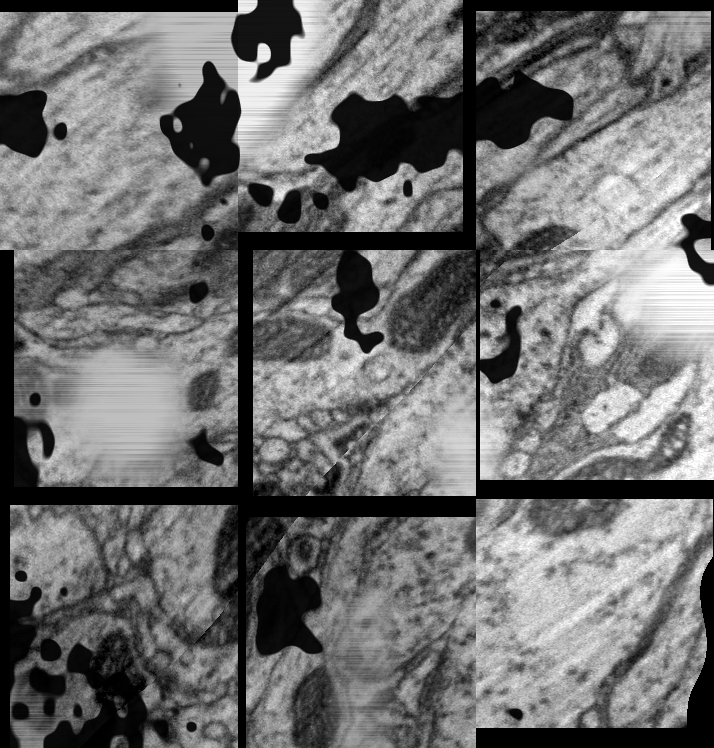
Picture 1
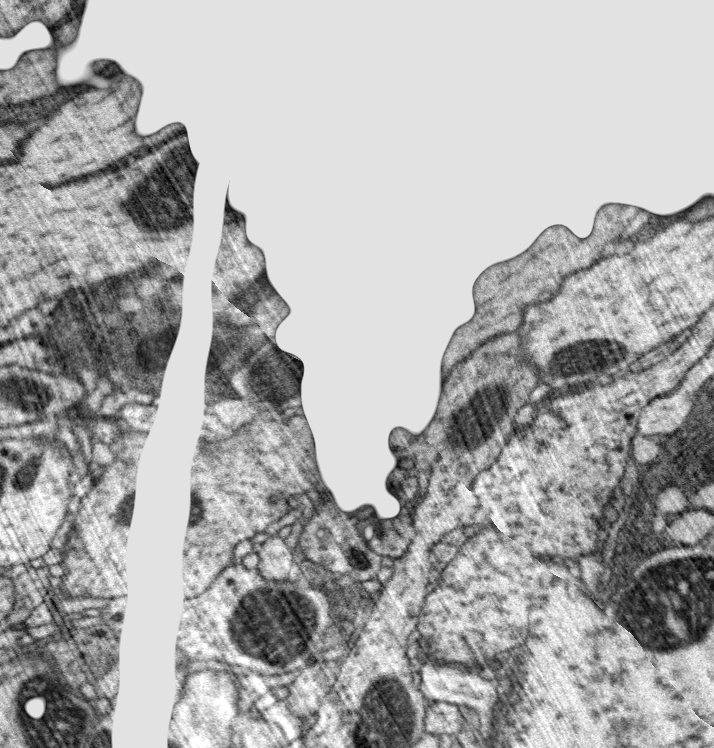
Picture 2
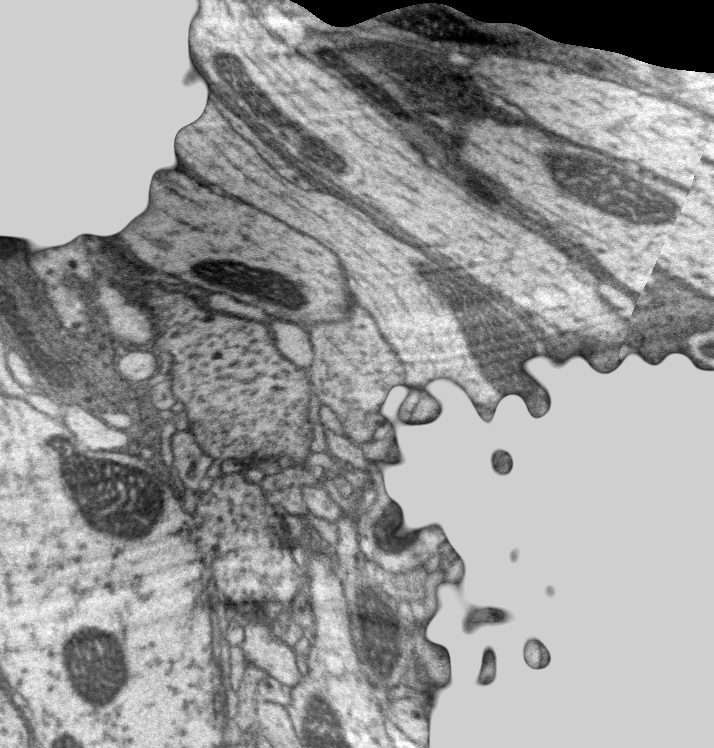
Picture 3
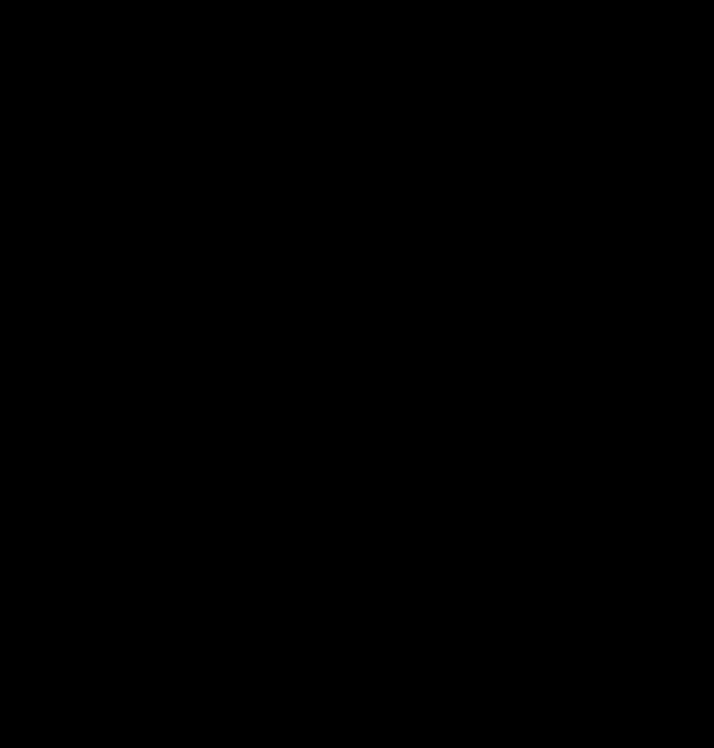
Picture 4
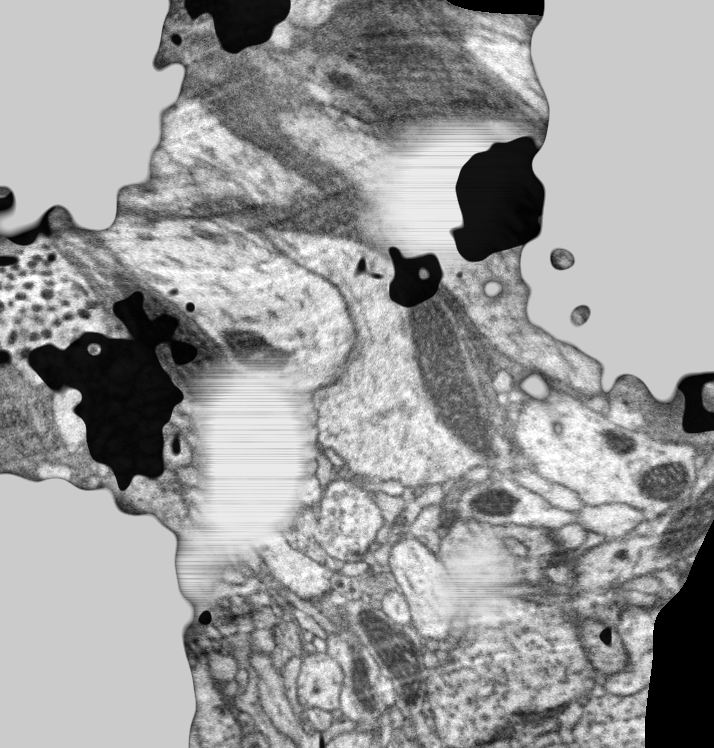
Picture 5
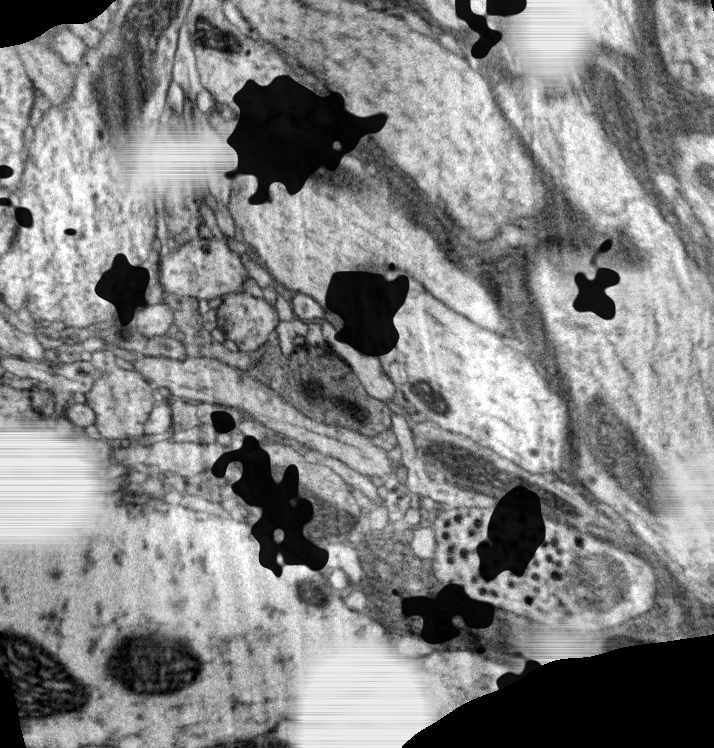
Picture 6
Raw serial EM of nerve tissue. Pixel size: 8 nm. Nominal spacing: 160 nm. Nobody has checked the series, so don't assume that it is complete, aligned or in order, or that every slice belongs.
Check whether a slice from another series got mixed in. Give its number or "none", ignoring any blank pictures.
none

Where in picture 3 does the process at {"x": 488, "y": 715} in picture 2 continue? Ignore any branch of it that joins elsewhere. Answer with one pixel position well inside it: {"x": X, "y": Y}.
{"x": 261, "y": 649}

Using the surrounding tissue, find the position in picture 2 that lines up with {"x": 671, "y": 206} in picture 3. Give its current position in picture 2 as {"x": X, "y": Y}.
{"x": 100, "y": 198}

